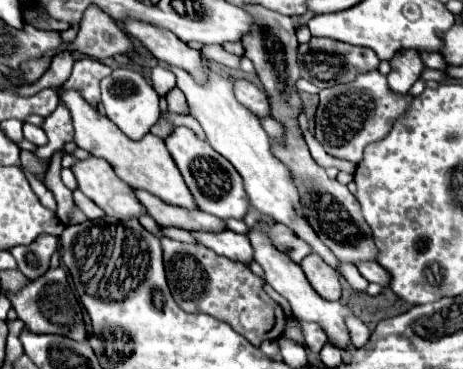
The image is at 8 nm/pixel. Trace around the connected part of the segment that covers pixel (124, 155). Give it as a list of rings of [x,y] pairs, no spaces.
[[[56,88],[60,102],[68,108],[70,116],[72,116],[72,124],[74,124],[74,142],[78,148],[104,158],[114,172],[130,186],[130,188],[142,188],[152,192],[154,196],[158,196],[160,200],[166,200],[168,204],[174,206],[184,206],[184,208],[196,208],[190,190],[186,188],[186,182],[182,180],[182,174],[178,172],[166,144],[154,136],[154,134],[146,134],[142,140],[134,142],[128,136],[122,136],[122,132],[118,132],[118,128],[114,128],[114,124],[110,124],[110,120],[106,120],[106,116],[90,106],[80,92],[76,90],[62,90]]]

